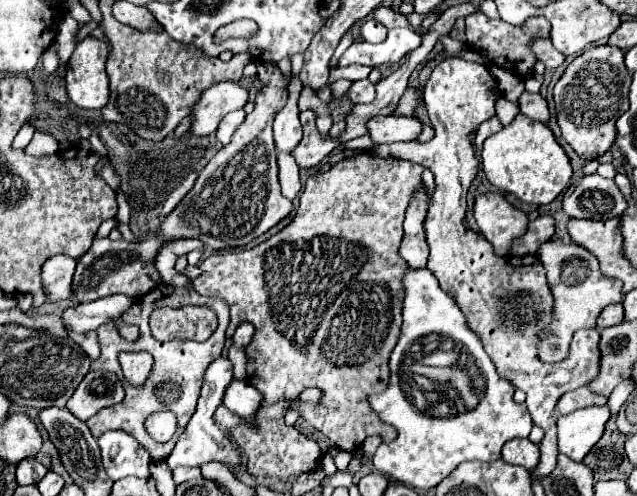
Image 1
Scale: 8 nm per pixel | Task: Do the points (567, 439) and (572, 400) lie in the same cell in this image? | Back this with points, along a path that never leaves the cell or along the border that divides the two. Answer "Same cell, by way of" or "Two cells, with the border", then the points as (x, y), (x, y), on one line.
Two cells, with the border (556, 415), (567, 415), (568, 413), (572, 413), (572, 411), (577, 411), (578, 409), (583, 409), (584, 407), (604, 406), (606, 404)

